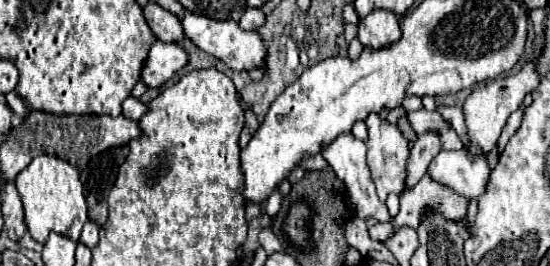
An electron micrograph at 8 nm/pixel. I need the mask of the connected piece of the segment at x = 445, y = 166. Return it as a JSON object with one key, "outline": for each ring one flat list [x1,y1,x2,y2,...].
{"outline":[[440,151,428,165,428,175,468,199,478,199,484,193,484,185,490,177,490,167,484,157,472,161,468,153,460,151]]}

